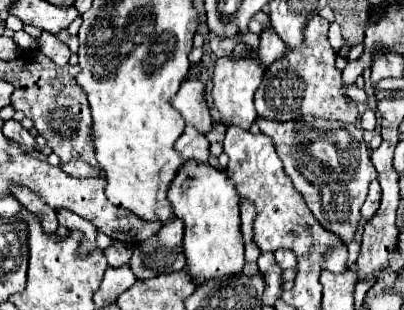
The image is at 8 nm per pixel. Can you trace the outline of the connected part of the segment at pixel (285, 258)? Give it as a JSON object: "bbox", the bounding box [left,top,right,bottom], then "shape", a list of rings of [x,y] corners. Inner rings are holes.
{"bbox":[274,249,296,269],"shape":[[[278,249],[274,251],[274,257],[276,257],[276,263],[282,267],[282,269],[292,269],[296,267],[296,257],[292,251],[288,249]]]}

